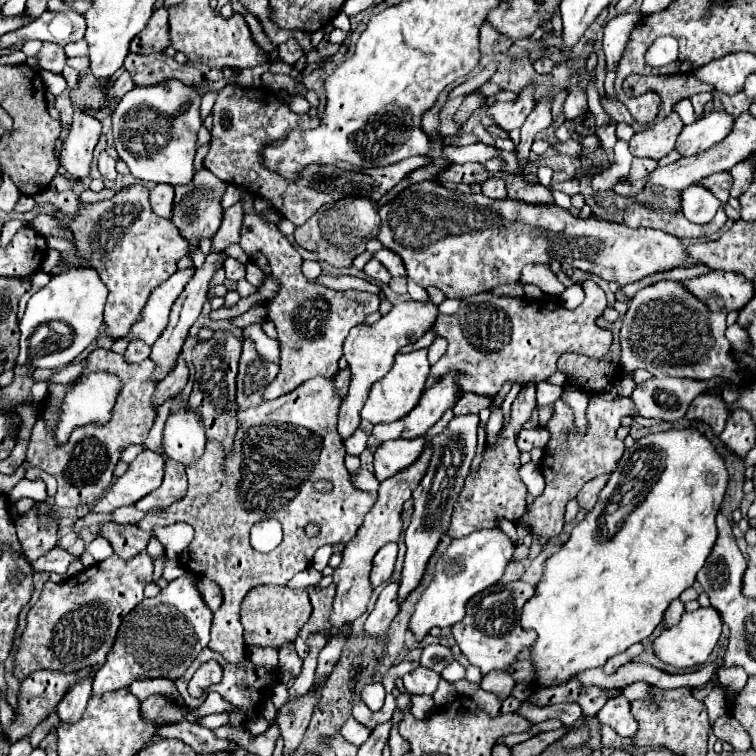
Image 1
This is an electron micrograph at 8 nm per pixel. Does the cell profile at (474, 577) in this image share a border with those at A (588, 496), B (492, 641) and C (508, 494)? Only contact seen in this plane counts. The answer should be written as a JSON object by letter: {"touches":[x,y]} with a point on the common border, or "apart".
{"A":"apart","B":{"touches":[470,599]},"C":{"touches":[474,531]}}

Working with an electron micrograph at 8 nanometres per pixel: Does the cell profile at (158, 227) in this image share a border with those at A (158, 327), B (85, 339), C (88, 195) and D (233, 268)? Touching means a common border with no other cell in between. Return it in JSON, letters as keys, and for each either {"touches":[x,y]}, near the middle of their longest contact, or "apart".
{"A":{"touches":[147,300]},"B":{"touches":[107,291]},"C":{"touches":[99,201]},"D":"apart"}

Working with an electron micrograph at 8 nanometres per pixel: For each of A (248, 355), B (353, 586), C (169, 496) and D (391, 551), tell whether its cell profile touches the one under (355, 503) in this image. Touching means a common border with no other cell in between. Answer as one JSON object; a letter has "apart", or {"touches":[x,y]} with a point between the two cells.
{"A":{"touches":[251,407]},"B":{"touches":[363,520]},"C":{"touches":[185,492]},"D":"apart"}

